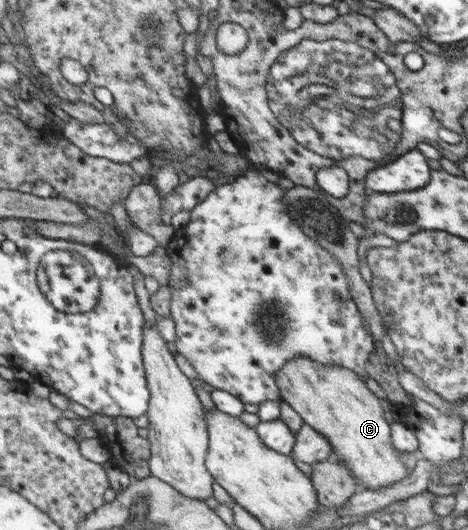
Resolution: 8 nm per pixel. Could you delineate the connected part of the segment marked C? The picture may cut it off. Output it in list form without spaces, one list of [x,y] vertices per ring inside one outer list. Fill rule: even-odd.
[[[296,356],[278,373],[278,386],[281,388],[283,401],[288,402],[303,417],[306,424],[330,440],[335,449],[335,459],[349,467],[359,490],[375,490],[408,476],[410,470],[405,465],[402,452],[393,448],[391,425],[396,420],[390,421],[390,413],[386,413],[386,405],[382,405],[382,398],[364,385],[362,377],[358,377],[356,373],[336,365],[328,367],[314,360],[308,356]]]

